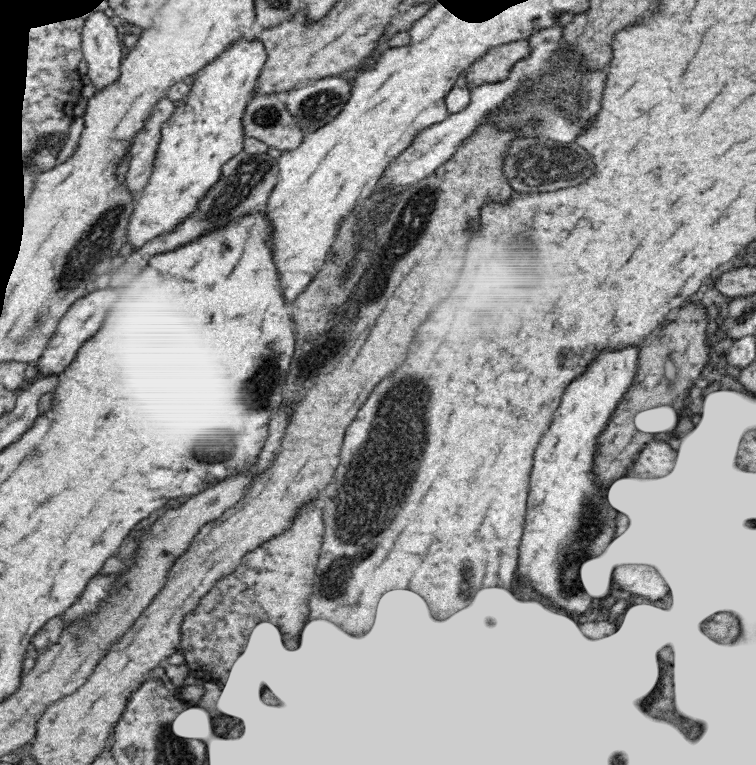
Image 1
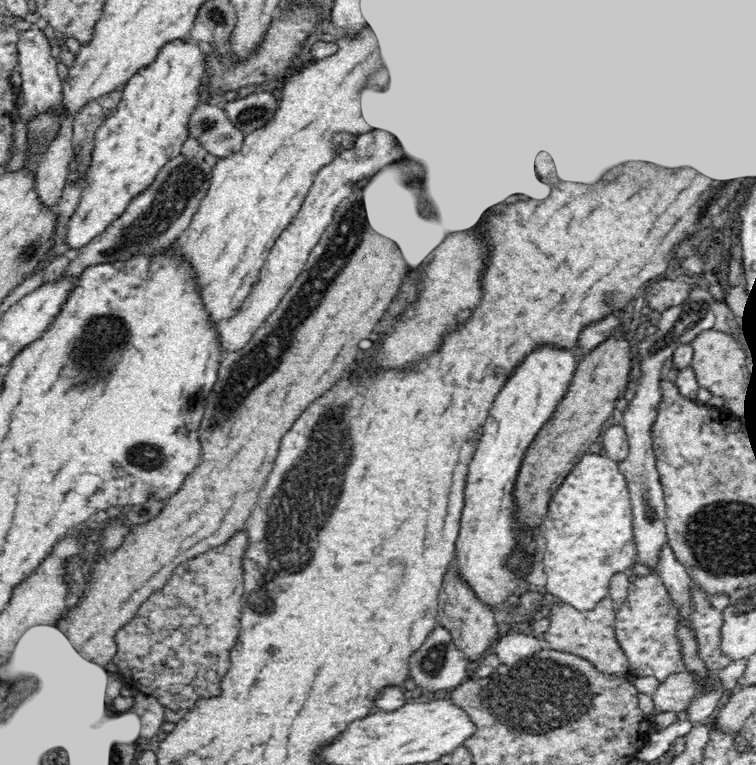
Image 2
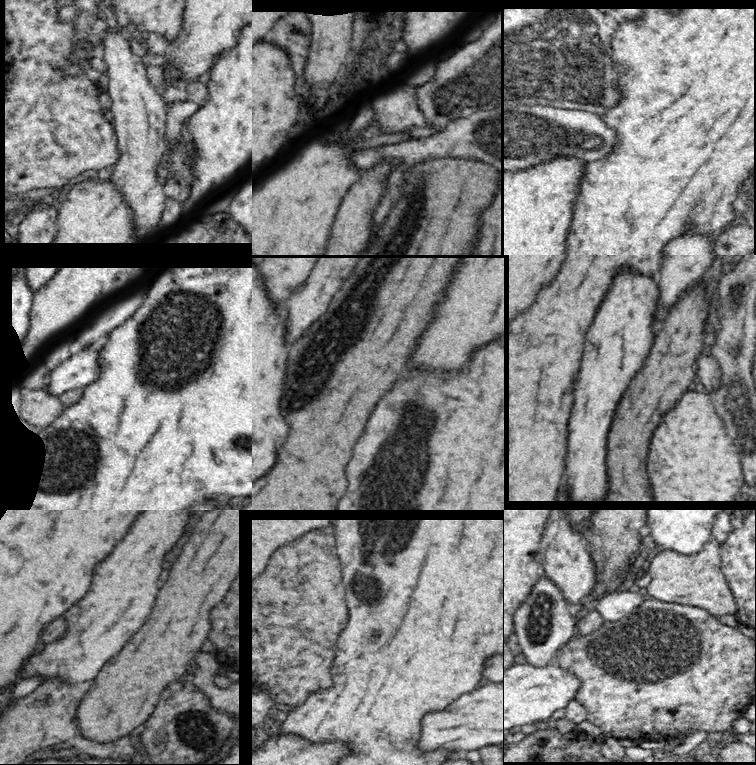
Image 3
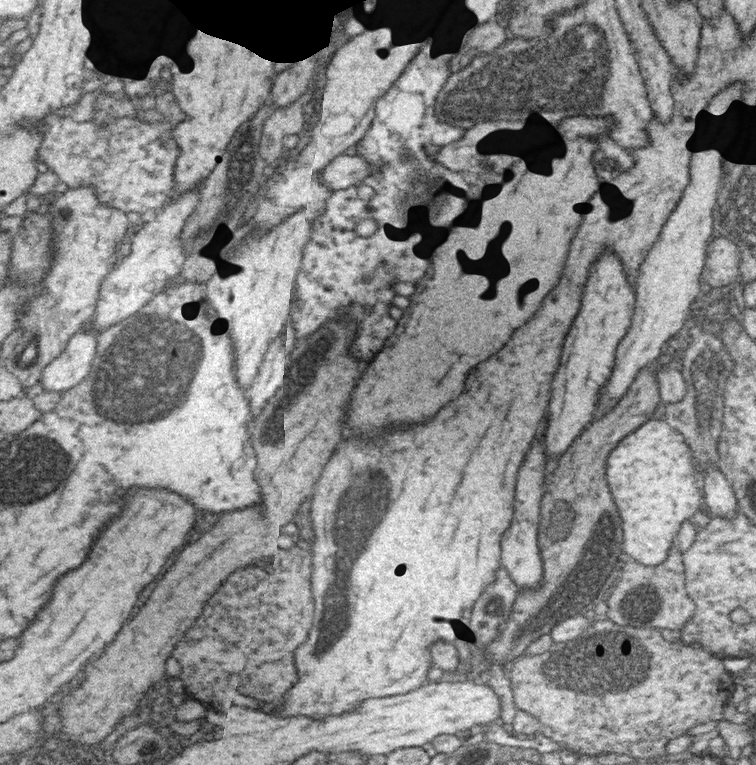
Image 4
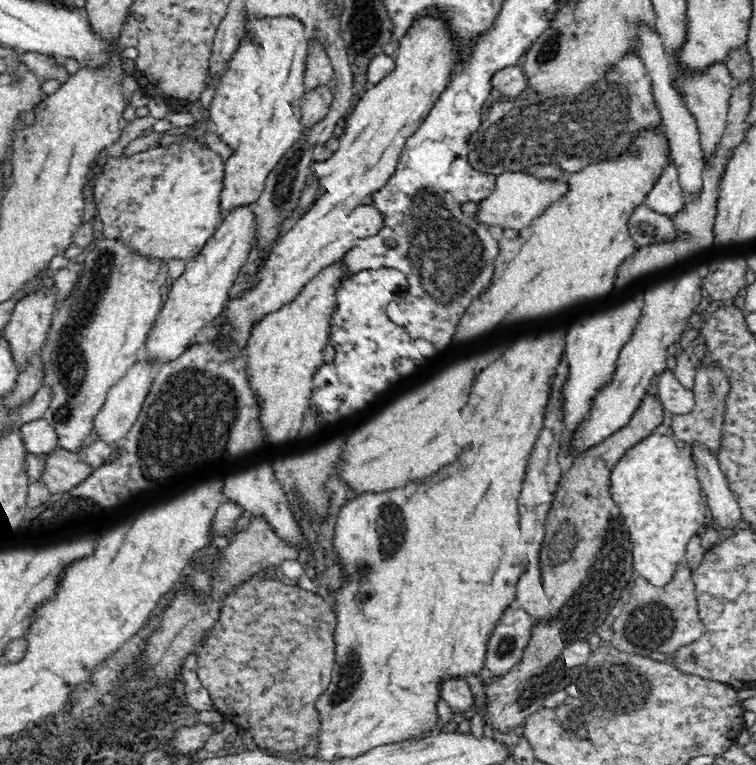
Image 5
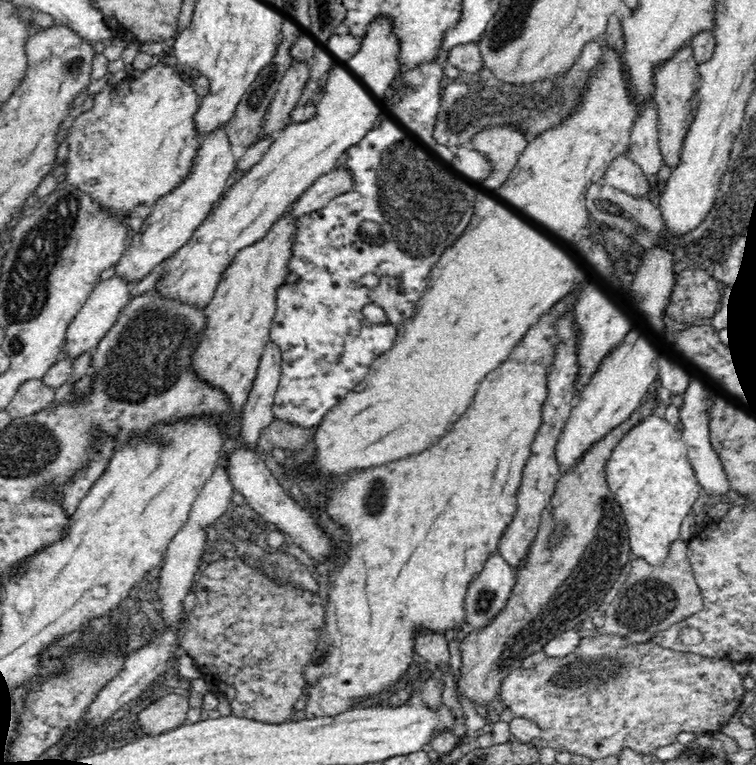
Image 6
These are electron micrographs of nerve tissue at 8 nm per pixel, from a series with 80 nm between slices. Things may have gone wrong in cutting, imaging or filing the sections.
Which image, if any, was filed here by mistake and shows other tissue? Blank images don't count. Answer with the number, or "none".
none

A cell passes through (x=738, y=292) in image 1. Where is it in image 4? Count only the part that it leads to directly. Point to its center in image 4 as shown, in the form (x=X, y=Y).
(x=723, y=264)

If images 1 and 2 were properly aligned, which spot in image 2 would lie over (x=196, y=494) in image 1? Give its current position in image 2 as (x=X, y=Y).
(x=129, y=504)

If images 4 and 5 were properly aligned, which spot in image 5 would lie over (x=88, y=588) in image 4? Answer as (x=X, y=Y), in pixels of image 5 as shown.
(x=107, y=586)

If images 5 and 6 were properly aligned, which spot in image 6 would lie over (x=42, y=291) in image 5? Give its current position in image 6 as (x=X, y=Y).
(x=6, y=229)

